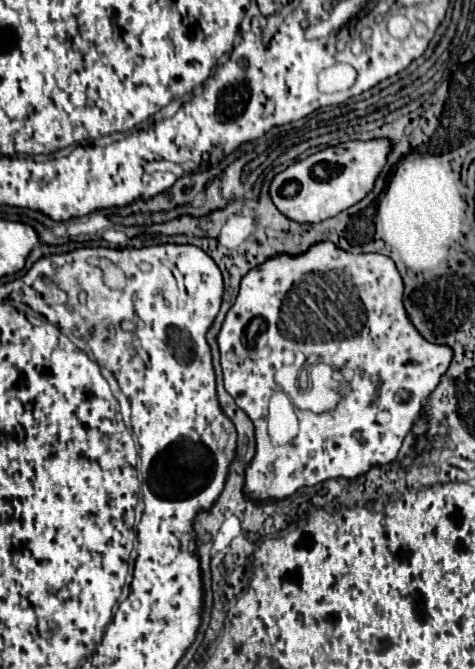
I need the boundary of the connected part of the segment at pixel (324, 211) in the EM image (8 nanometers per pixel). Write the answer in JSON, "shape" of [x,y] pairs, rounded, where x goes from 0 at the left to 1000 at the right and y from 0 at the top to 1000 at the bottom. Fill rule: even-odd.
{"shape":[[[785,206],[768,212],[726,212],[684,221],[613,245],[600,257],[583,260],[571,272],[571,296],[579,308],[621,332],[676,332],[709,323],[726,311],[760,302],[785,281],[827,215],[815,206]]]}

